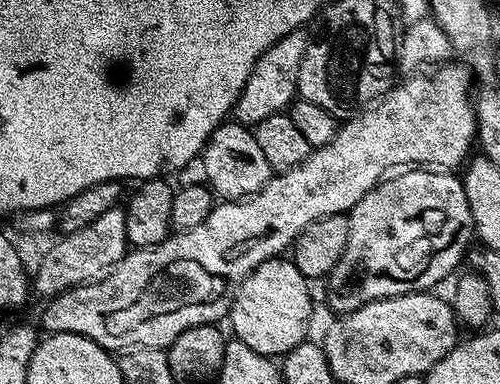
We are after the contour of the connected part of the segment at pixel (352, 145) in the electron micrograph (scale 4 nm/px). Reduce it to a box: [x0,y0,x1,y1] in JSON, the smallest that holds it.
[38,64,476,351]

